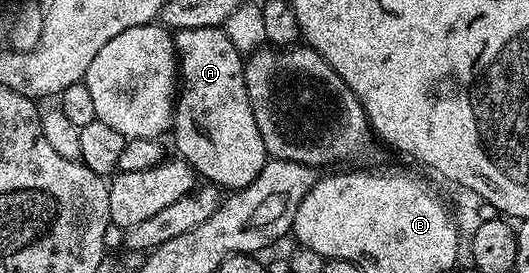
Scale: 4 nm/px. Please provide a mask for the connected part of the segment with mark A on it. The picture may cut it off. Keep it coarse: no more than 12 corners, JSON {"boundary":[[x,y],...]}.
{"boundary":[[222,27],[174,31],[172,136],[207,184],[267,161],[243,52]]}

